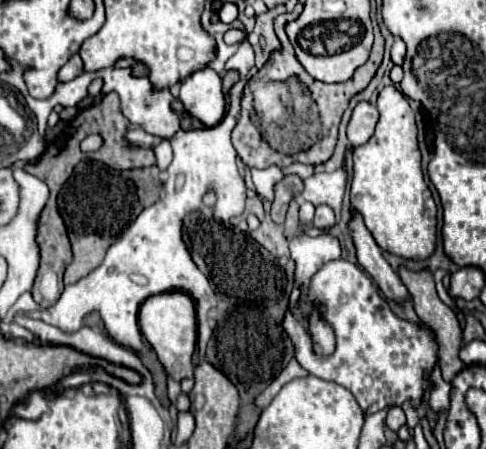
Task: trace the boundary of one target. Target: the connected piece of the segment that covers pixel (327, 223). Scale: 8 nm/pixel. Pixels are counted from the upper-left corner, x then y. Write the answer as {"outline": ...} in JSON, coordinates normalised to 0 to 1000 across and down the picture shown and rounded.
{"outline":[[[656,459],[652,472],[648,472],[648,490],[644,490],[648,508],[660,508],[660,512],[677,512],[685,499],[689,499],[689,477],[677,459]]]}

